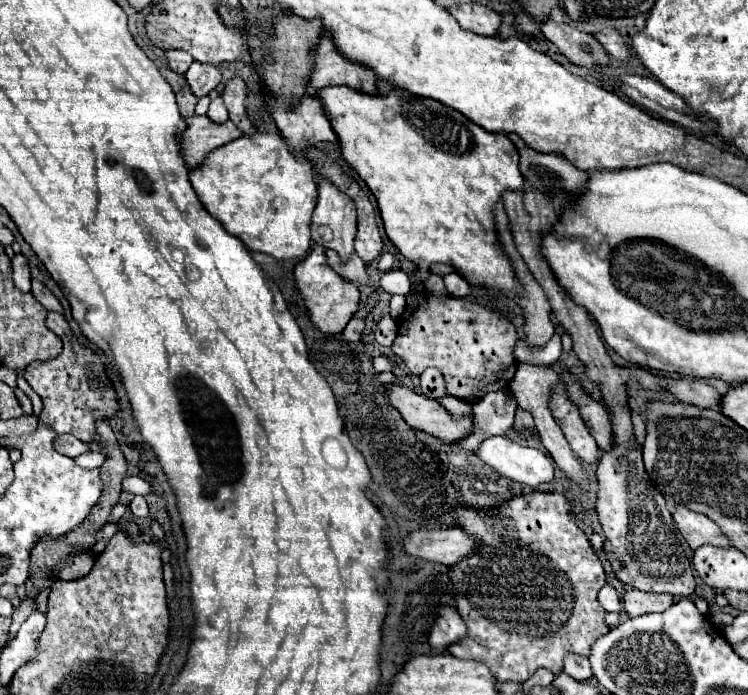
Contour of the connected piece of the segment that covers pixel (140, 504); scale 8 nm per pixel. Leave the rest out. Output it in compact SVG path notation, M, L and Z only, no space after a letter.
M136 496L136 498L130 502L130 510L132 510L134 518L138 518L138 520L148 518L148 504L146 504L146 498L144 498L144 496Z

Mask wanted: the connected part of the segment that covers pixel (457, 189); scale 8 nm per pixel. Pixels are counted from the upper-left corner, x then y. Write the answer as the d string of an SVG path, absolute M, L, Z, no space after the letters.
M330 86L316 92L314 98L320 100L324 114L328 114L328 120L332 122L344 162L358 172L376 196L384 230L402 256L416 264L450 264L458 268L472 286L482 284L494 288L498 294L522 292L498 242L492 214L494 204L502 198L504 190L520 190L524 184L518 170L516 146L506 134L486 132L458 110L432 98L412 96L400 88L392 88L386 96L368 96L348 86Z

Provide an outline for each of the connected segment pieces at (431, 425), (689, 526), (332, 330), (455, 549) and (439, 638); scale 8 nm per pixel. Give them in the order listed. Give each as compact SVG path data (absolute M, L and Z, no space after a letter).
M392 384L388 390L388 402L398 408L402 418L416 430L428 432L444 442L458 442L472 432L472 418L454 420L436 400L426 398L402 384Z
M678 504L672 512L672 518L692 550L700 548L702 544L712 544L712 546L722 546L722 548L732 546L730 540L720 532L720 528L704 514L696 514L684 508L682 504Z
M316 246L306 258L302 258L294 266L294 282L296 282L296 288L298 288L304 304L306 304L312 324L316 328L324 330L324 334L340 334L344 330L344 326L348 324L348 320L358 310L360 292L358 292L356 284L344 280L326 264L326 256L324 256L322 246Z
M460 528L448 530L414 530L404 538L404 552L434 564L452 566L476 548L476 542L468 538Z
M440 608L440 616L436 618L428 642L434 650L444 652L450 644L458 642L466 636L466 624L456 612L456 608Z

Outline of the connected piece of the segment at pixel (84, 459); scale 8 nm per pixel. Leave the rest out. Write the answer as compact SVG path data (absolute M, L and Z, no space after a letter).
M86 452L86 454L80 454L74 458L74 462L78 466L84 466L84 468L100 468L102 462L104 462L106 454L104 452Z

